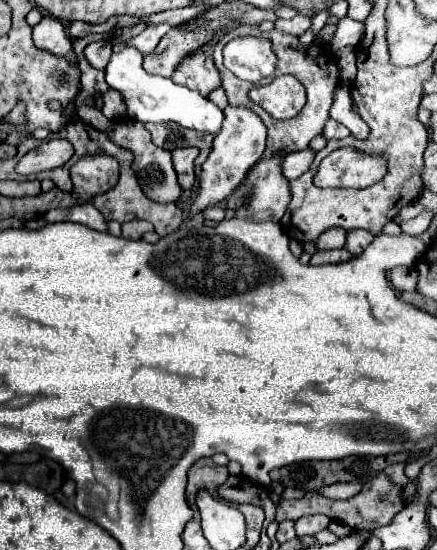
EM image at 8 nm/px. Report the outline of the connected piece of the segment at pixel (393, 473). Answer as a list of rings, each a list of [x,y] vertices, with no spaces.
[[[407,462],[395,463],[384,469],[385,474],[396,484],[404,488],[411,481],[406,477],[404,468]]]

